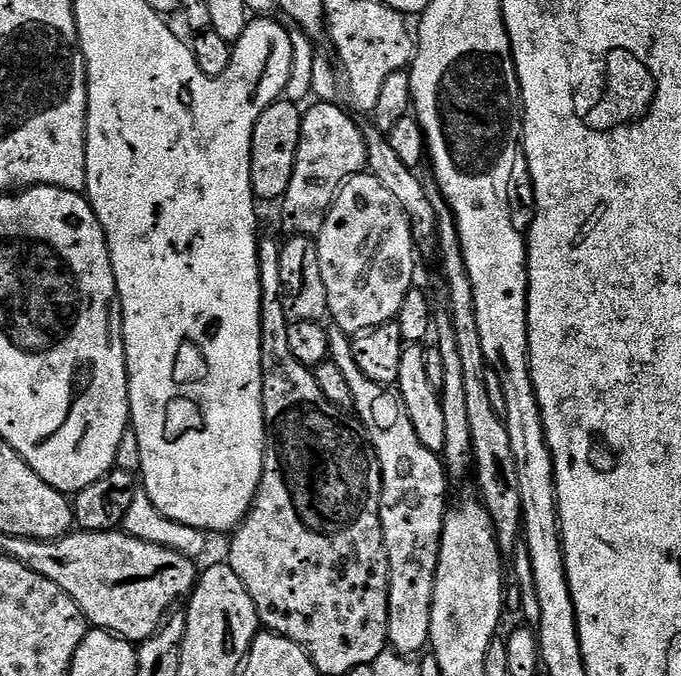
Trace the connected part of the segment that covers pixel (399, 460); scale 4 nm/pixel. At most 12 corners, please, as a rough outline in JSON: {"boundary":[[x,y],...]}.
{"boundary":[[328,355],[380,463],[388,642],[430,644],[450,477],[399,391]]}

